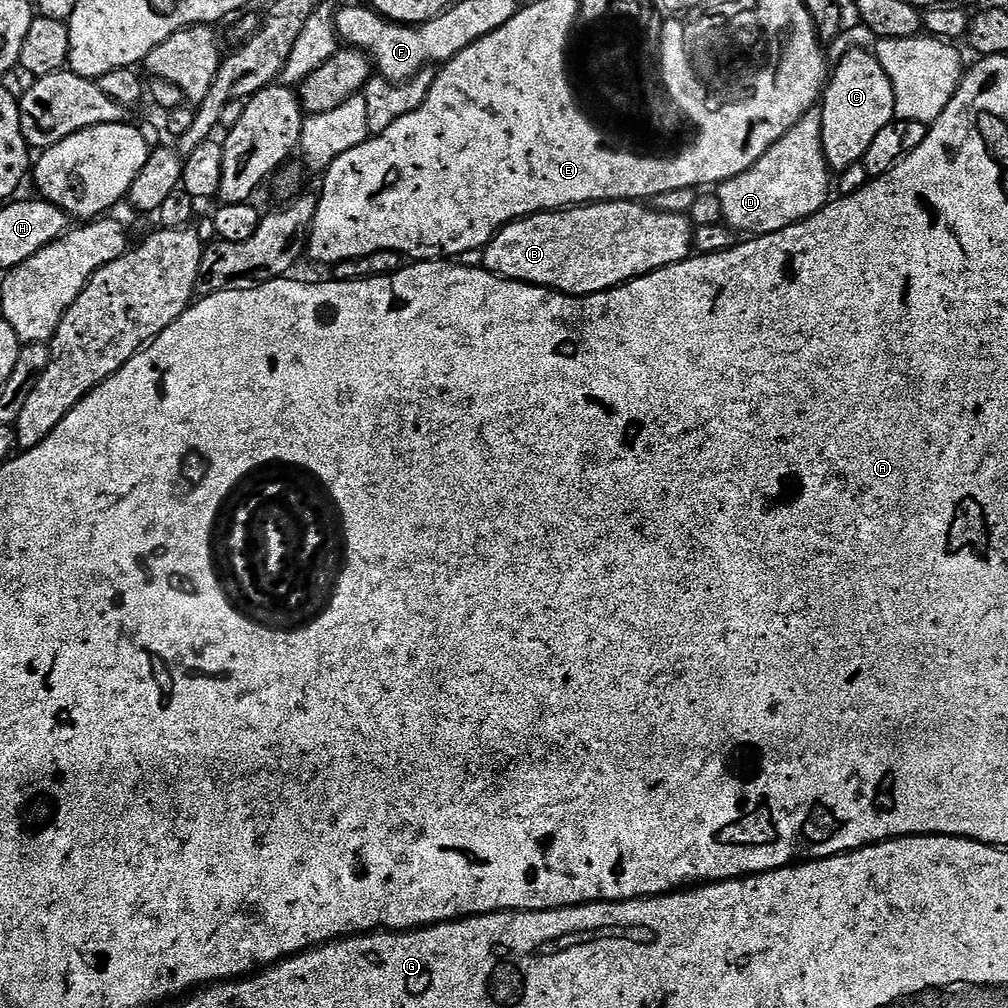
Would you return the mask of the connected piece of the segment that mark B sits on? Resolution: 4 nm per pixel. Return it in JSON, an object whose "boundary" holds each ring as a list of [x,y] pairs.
{"boundary":[[[605,200],[599,204],[573,206],[555,212],[539,212],[537,216],[525,216],[522,220],[512,221],[505,228],[501,228],[492,237],[491,242],[483,248],[482,257],[484,256],[484,261],[482,261],[482,264],[487,271],[493,272],[495,276],[503,276],[505,280],[519,280],[521,284],[537,284],[540,288],[551,288],[553,292],[563,292],[565,296],[589,296],[590,294],[598,294],[628,284],[640,276],[657,272],[666,266],[674,266],[678,262],[688,259],[694,252],[692,247],[693,231],[694,225],[688,216],[659,212],[657,208],[635,200]]]}

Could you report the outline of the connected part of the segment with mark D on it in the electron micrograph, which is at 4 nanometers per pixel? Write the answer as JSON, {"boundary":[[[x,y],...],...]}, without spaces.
{"boundary":[[[813,110],[806,113],[793,128],[788,129],[788,133],[785,136],[778,138],[778,142],[774,142],[774,146],[770,146],[770,150],[766,150],[766,154],[762,154],[762,158],[758,158],[758,162],[754,162],[754,166],[750,166],[750,170],[746,170],[729,180],[723,180],[715,189],[718,202],[722,202],[723,223],[727,224],[737,234],[748,232],[744,234],[747,234],[749,237],[765,236],[766,234],[774,234],[778,230],[786,230],[786,226],[794,226],[798,222],[810,218],[815,212],[822,210],[825,204],[829,203],[830,195],[828,196],[828,188],[830,192],[830,180],[828,184],[828,175],[830,175],[830,169],[824,157],[824,143],[822,142],[822,114],[818,110]]]}

